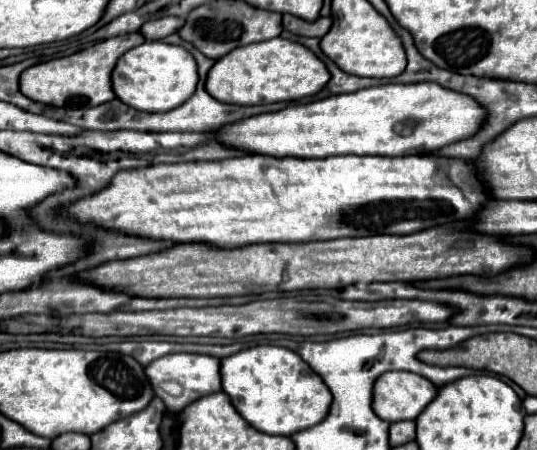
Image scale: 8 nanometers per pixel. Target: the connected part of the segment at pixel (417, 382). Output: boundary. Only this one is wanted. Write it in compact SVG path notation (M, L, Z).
M385 372L373 386L373 410L385 422L415 420L437 396L437 386L413 372Z

